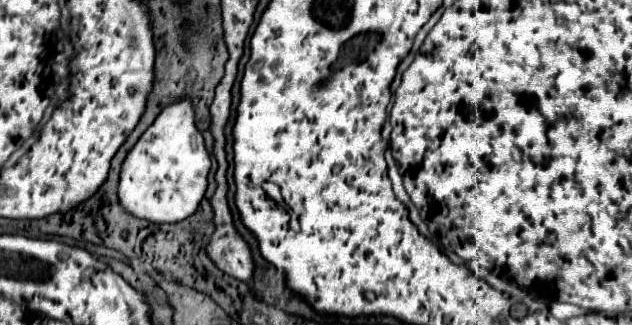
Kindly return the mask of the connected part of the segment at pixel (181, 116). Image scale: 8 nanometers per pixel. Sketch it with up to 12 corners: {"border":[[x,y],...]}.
{"border":[[188,99],[122,163],[118,197],[154,223],[190,217],[210,157]]}

